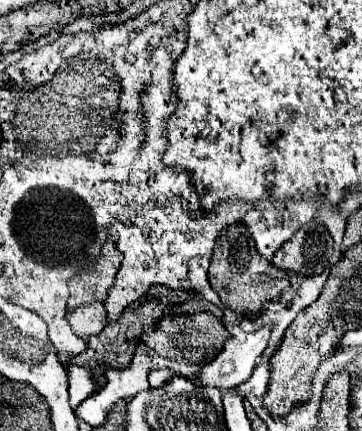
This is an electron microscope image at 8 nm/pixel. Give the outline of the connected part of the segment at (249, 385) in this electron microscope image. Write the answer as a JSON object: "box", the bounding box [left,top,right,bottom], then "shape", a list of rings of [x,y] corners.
{"box":[238,357,272,397],"shape":[[[262,357],[260,365],[254,369],[252,377],[242,387],[238,387],[238,393],[242,397],[246,397],[246,395],[264,395],[266,393],[266,387],[268,387],[268,381],[270,381],[270,359],[272,357]]]}

